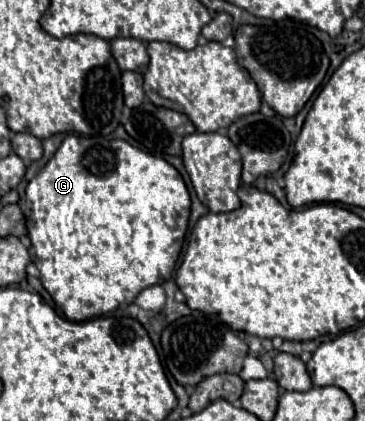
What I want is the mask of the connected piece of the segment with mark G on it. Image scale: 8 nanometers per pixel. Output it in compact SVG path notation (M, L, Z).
M75 135L65 137L61 147L57 149L57 153L49 159L49 163L41 169L41 173L35 175L35 179L29 181L29 185L27 185L27 201L29 201L27 229L29 229L29 238L33 243L35 255L37 255L35 257L35 265L41 271L41 283L49 291L49 295L53 297L57 307L61 307L65 317L71 319L71 321L87 321L87 319L105 315L109 311L115 311L123 303L133 303L135 297L143 289L167 281L171 277L171 273L175 269L175 263L177 263L177 257L181 253L181 245L183 245L183 239L187 234L189 207L191 207L189 191L187 191L187 185L185 185L183 177L165 159L149 155L149 153L129 145L123 139L103 139L103 137L91 137L89 139L89 137L75 137Z

